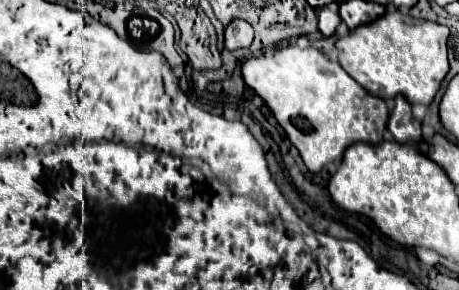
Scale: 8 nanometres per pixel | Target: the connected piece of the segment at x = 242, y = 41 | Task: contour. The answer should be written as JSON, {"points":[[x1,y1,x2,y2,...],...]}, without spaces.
{"points":[[235,19,225,27,225,47,235,51,239,47,249,47,253,41,253,27,241,19]]}

